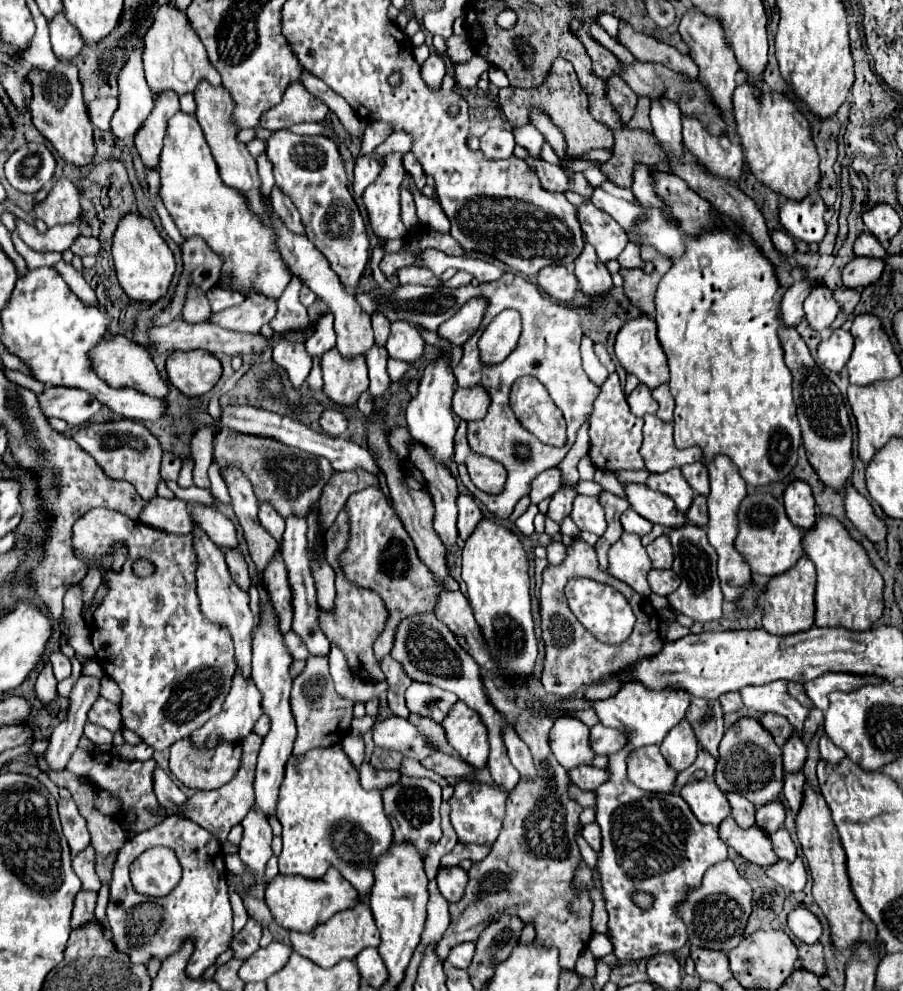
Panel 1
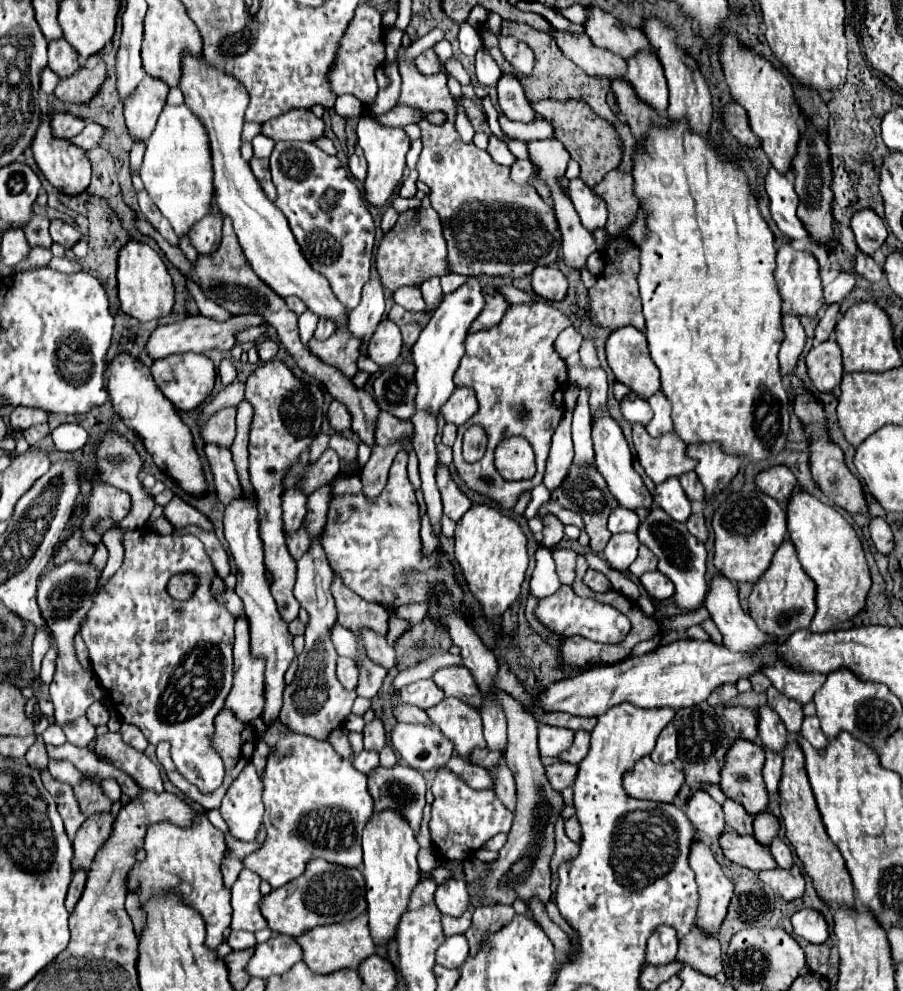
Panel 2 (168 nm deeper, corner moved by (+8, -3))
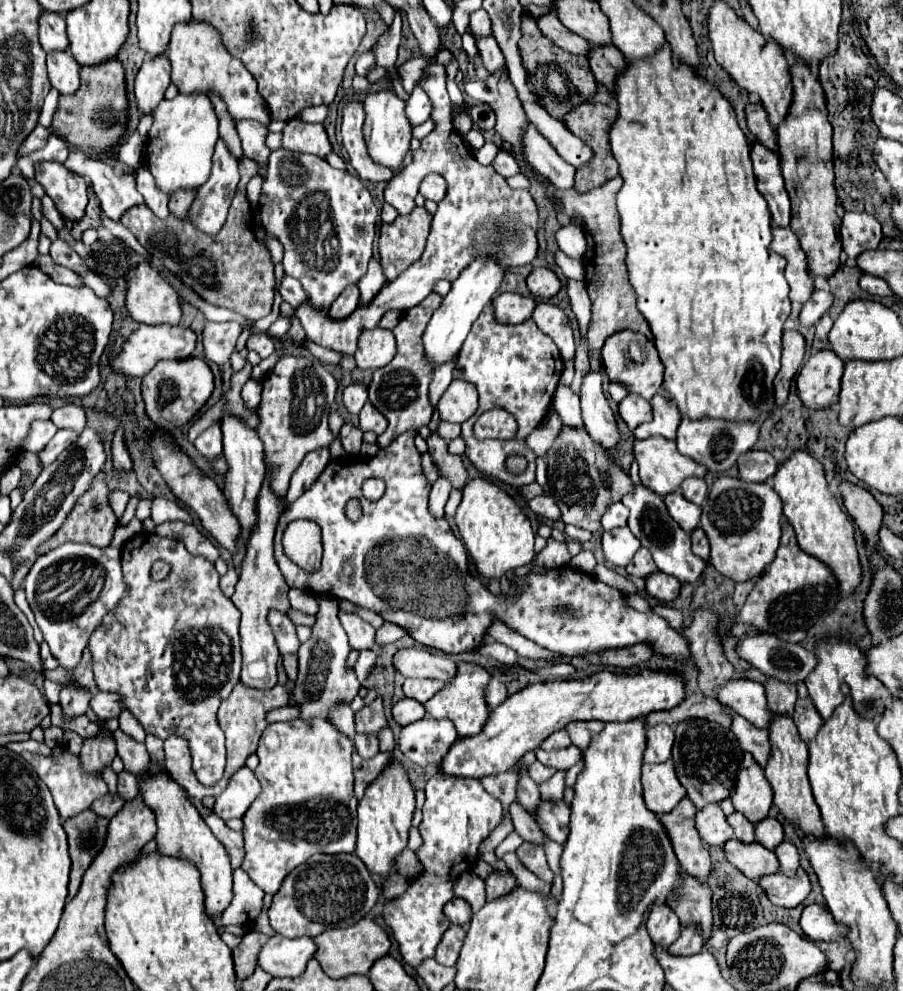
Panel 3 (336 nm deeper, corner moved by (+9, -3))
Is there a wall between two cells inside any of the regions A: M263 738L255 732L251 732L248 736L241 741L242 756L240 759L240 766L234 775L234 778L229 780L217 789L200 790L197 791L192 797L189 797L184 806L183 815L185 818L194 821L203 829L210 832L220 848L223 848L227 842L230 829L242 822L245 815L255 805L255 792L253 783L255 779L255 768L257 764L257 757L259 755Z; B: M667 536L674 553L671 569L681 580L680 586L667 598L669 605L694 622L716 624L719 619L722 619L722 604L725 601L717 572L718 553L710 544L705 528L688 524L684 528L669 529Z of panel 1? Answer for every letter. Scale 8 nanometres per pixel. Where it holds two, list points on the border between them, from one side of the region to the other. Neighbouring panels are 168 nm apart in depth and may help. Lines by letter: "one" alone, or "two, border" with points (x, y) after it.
A: one
B: one

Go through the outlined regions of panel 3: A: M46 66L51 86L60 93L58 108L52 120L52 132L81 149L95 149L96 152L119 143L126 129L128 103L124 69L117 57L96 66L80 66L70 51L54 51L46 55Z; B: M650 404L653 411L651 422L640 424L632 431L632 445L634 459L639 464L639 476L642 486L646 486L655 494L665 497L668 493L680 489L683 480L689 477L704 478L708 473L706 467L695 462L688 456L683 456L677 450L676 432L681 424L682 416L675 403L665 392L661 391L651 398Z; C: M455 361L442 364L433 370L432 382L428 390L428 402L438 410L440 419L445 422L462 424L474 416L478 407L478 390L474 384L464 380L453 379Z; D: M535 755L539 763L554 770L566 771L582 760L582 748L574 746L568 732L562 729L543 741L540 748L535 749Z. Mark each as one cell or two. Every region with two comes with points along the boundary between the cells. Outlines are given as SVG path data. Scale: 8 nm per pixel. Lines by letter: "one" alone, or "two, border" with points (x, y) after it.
A: two, border (82, 66), (79, 71), (78, 87), (72, 93), (60, 94)
B: two, border (633, 439), (657, 434), (675, 440)
C: two, border (454, 379), (438, 399), (436, 407)
D: two, border (571, 744), (548, 750), (542, 749), (540, 746)

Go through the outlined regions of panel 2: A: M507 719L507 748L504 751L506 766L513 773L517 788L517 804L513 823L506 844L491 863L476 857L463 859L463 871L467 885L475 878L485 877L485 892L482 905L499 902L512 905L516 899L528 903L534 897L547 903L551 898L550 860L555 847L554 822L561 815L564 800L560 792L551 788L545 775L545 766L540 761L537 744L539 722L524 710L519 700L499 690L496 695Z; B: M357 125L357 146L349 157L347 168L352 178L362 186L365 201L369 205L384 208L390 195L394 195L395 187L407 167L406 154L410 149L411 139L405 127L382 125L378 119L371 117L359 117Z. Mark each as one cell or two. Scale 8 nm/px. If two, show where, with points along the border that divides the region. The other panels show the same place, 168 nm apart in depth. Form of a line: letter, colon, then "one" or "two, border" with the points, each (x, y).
A: one
B: two, border (357, 146), (362, 150), (366, 160), (366, 175), (364, 181), (360, 184)

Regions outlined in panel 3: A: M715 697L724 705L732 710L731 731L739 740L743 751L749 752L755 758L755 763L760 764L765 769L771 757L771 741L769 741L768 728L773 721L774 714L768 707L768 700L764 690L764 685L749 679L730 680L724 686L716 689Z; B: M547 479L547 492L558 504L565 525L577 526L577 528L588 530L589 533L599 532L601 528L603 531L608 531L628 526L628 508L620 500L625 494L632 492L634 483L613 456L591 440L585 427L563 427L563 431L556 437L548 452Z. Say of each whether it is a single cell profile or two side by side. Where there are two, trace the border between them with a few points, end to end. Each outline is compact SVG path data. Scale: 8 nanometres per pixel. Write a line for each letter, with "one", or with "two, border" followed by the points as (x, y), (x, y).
A: two, border (733, 714), (741, 715), (755, 726), (767, 729)
B: two, border (619, 501), (615, 501), (602, 514), (600, 520), (602, 527)

